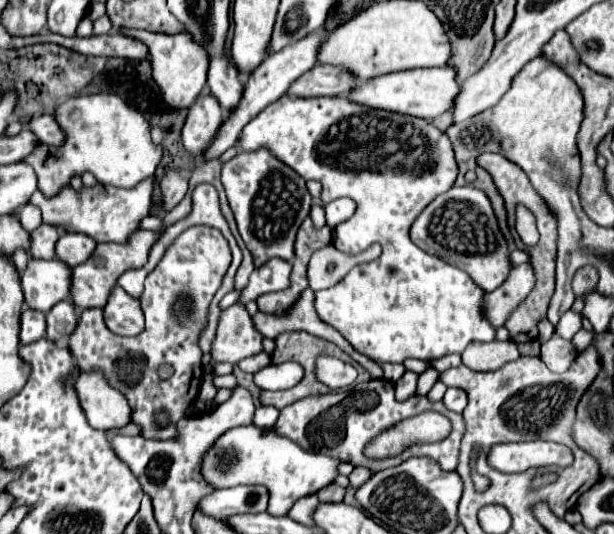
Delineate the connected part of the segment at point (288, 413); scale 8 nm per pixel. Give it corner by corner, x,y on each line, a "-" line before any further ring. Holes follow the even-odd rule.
369,380
361,384
353,384
347,390
337,390
321,396
309,396
301,398
299,402
293,402
291,406
283,408
277,422
275,422
275,432
279,436
291,438
295,444
299,444
307,452
323,452
329,456
335,456
343,462
351,462
353,466
365,466
373,472
397,466
399,462
411,458
411,456
429,456
443,466
443,470
455,470
457,468
457,456
459,456
459,442
465,432
463,416
457,412
451,412
445,408
443,402
431,402
427,396
409,396
407,400
397,400
395,398
395,386
389,380
-
427,410
435,410
451,420
451,434
443,442
433,442
433,444
415,444
409,446
403,454
395,458
385,458
385,460
371,460
363,454
363,446
375,438
375,434
383,434
383,430
391,430
395,422
401,422
401,418
413,418
415,414
423,414

